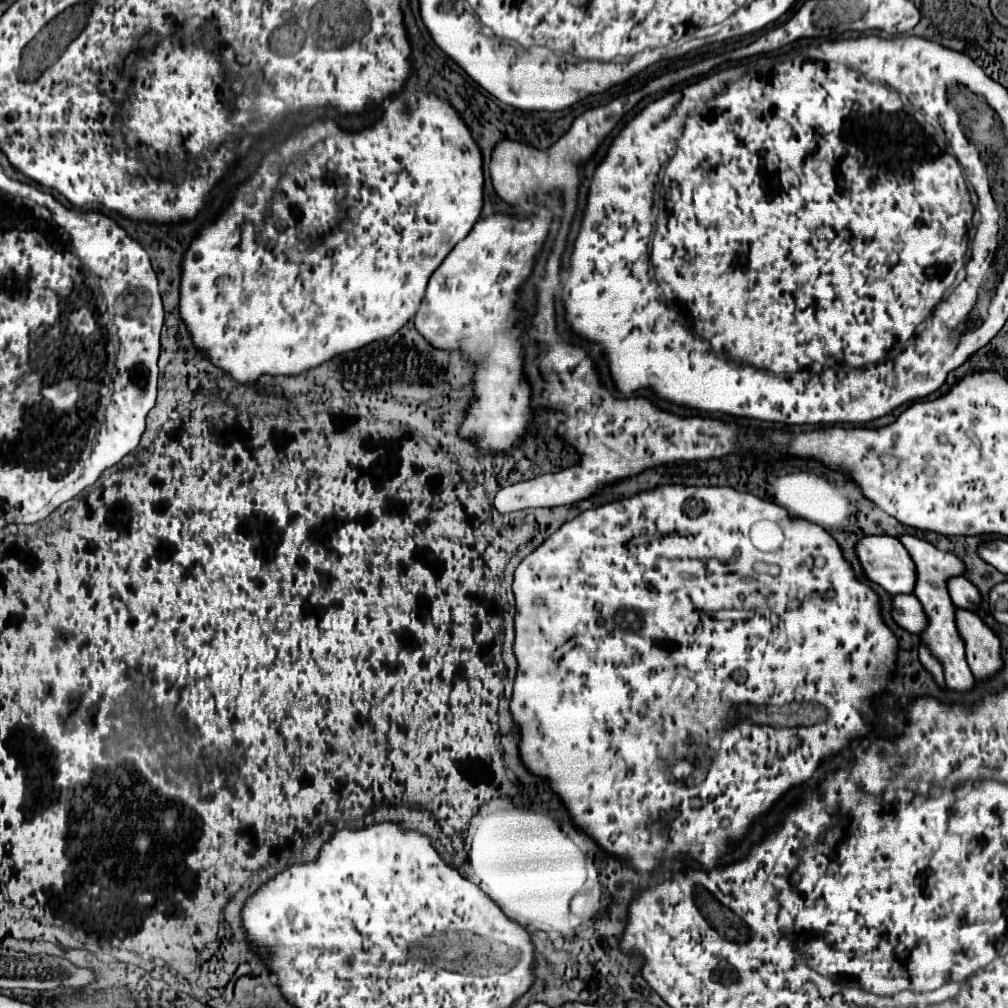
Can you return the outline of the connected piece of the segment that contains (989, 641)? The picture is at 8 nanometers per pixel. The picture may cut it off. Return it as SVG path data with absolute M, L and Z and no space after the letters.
M957 609L957 625L967 649L967 663L977 681L993 679L1003 669L1001 641L977 613Z

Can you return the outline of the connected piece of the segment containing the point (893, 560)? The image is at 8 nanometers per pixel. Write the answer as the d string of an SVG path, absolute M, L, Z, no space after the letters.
M863 537L857 543L857 557L865 575L891 595L913 593L917 579L915 563L897 537Z

